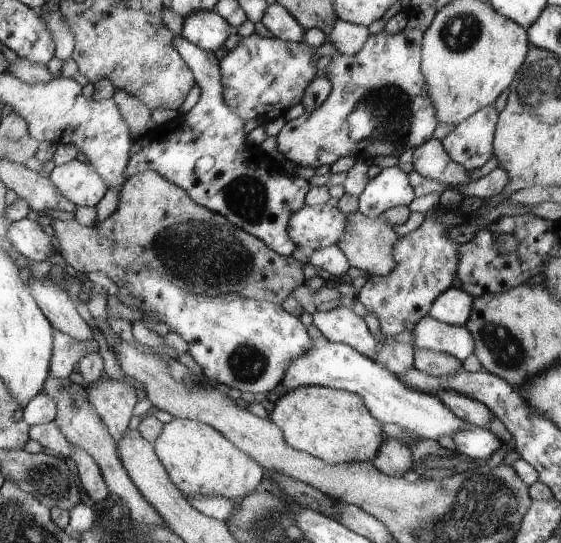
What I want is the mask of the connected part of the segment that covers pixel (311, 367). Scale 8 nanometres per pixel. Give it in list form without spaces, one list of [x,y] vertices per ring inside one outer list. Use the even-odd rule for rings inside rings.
[[[326,340],[314,344],[306,353],[294,358],[287,366],[281,384],[287,390],[304,386],[324,386],[358,394],[378,421],[396,423],[408,432],[432,441],[438,442],[440,437],[453,438],[461,429],[472,425],[446,407],[436,394],[407,386],[395,373],[355,349]]]

